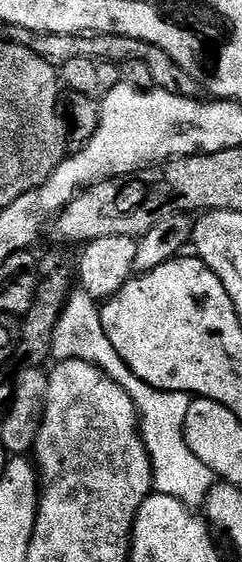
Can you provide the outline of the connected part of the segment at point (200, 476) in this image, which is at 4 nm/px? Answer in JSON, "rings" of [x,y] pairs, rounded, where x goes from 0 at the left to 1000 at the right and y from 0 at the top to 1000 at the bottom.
{"rings":[[[339,520],[298,521],[260,546],[260,560],[219,591],[211,628],[244,644],[326,641],[384,648],[463,673],[550,712],[574,728],[574,769],[607,785],[607,808],[624,815],[624,831],[640,840],[636,870],[682,883],[715,883],[793,904],[835,902],[864,875],[893,861],[893,847],[798,804],[781,804],[781,790],[764,790],[764,740],[781,735],[793,703],[748,698],[653,694],[583,674],[525,653],[517,641],[483,633],[483,619],[450,612],[450,598],[434,598],[434,584],[417,577],[413,546],[397,532]]]}

